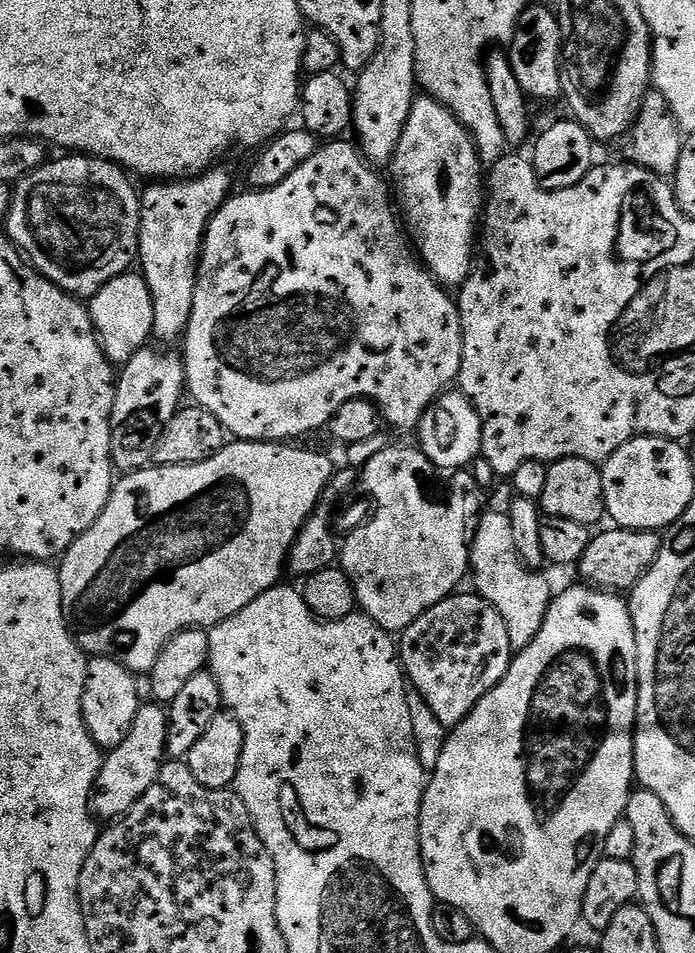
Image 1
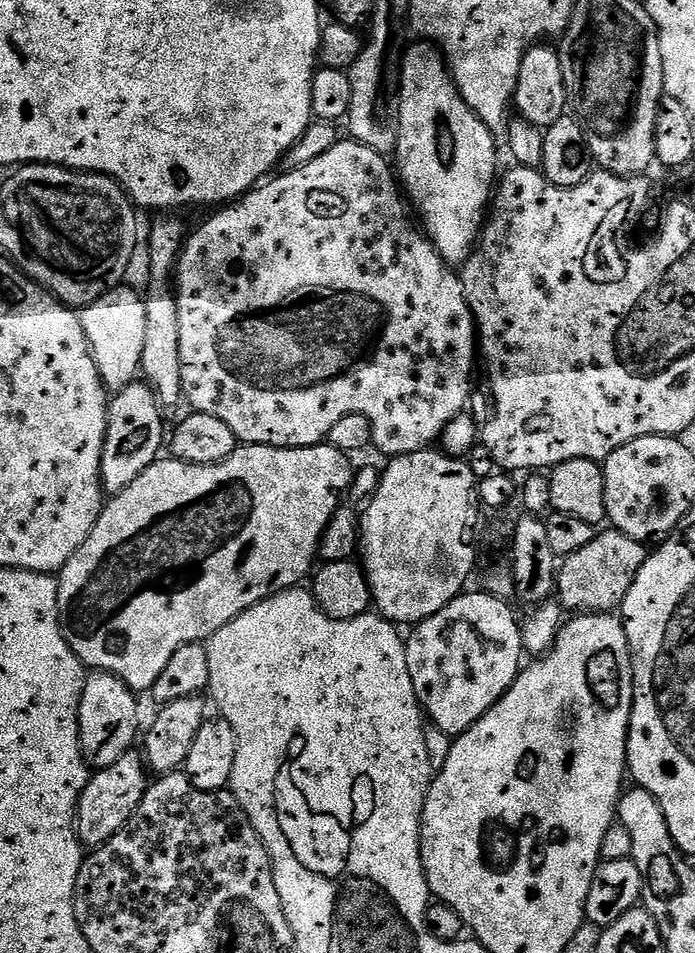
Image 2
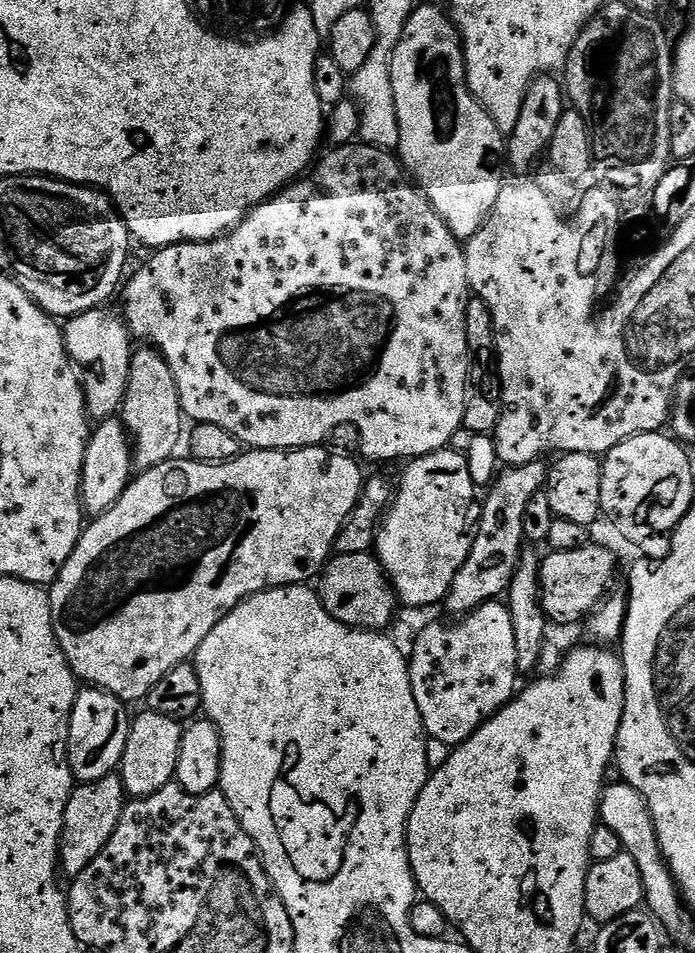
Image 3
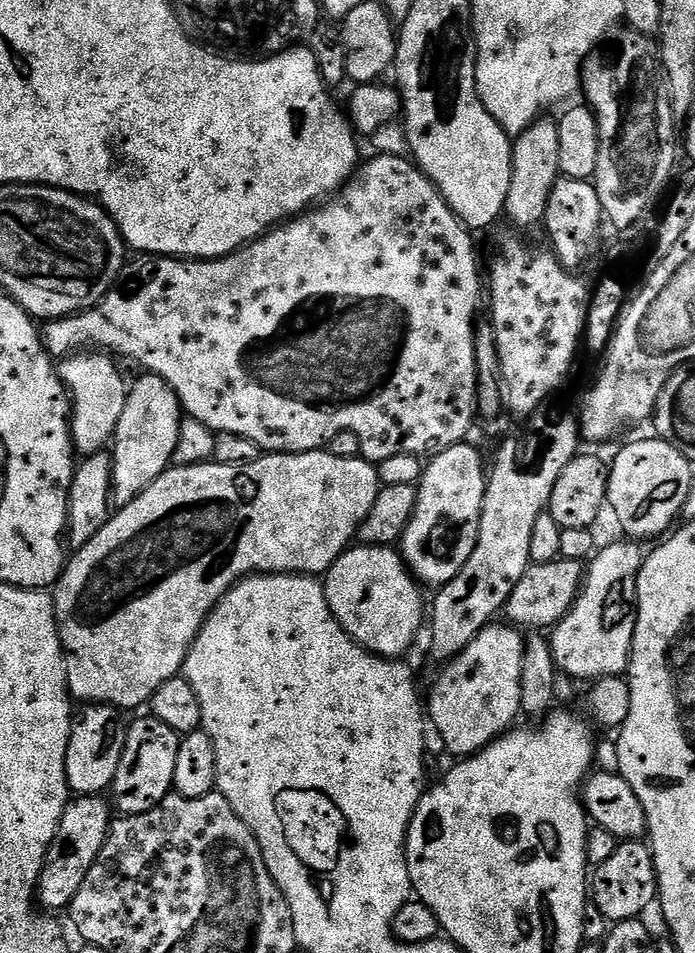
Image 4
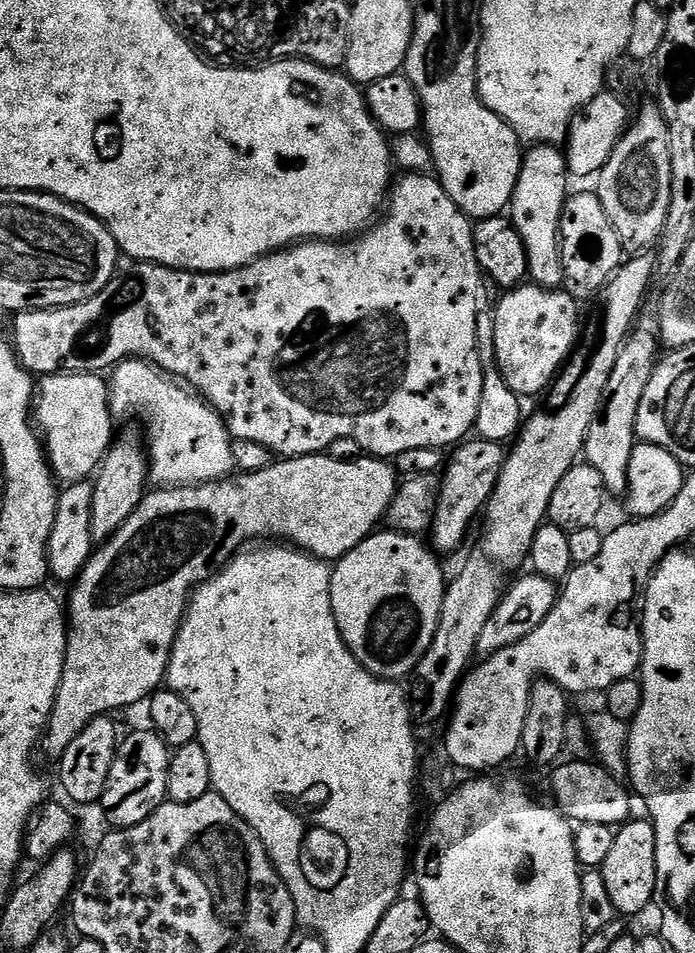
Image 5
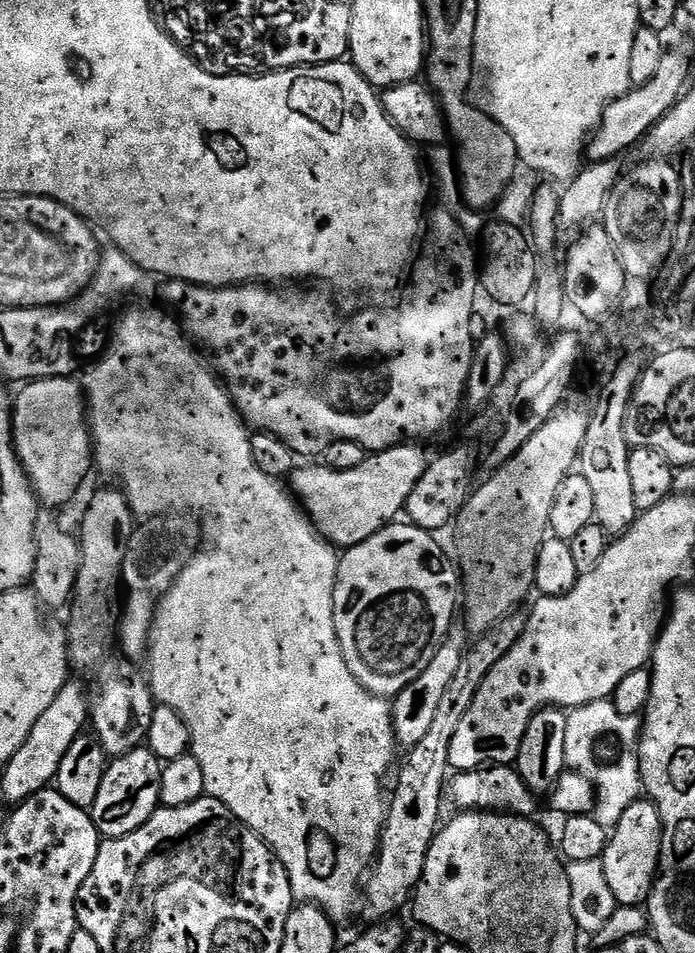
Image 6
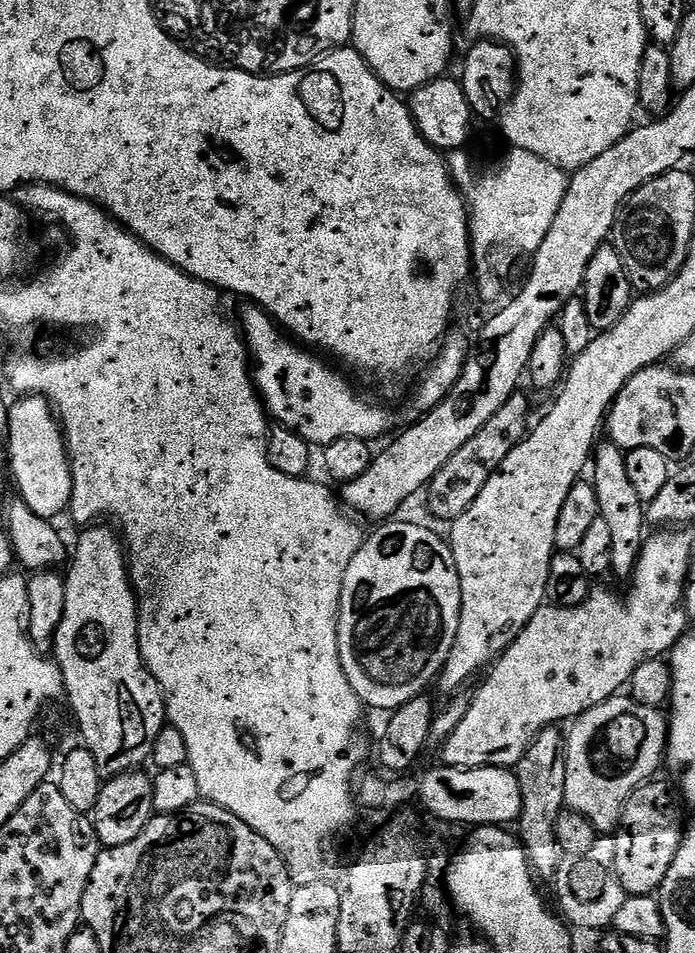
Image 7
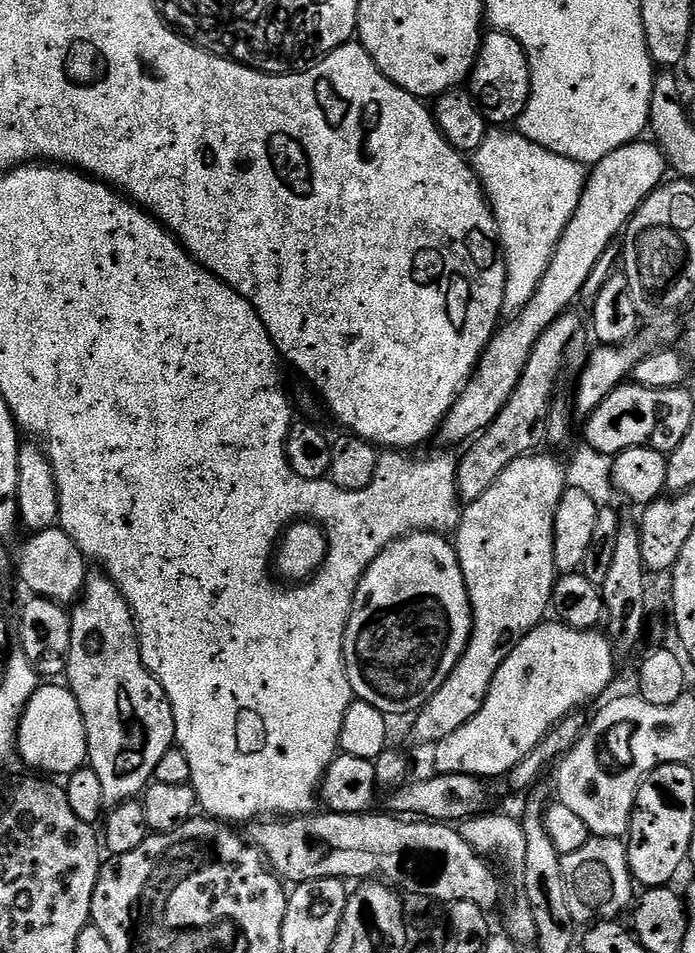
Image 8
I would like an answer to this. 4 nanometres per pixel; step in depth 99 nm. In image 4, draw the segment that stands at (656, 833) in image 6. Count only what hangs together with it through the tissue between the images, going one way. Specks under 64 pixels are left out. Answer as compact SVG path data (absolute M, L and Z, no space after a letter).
M640 840L617 843L614 854L606 862L595 865L590 876L590 900L604 916L605 921L619 922L643 917L648 907L657 899L656 867L652 850Z

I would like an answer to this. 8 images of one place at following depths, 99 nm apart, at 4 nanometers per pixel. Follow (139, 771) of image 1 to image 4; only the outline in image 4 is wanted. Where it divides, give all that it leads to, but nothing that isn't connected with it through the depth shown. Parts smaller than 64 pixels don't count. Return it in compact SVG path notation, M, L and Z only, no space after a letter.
M77 795L69 803L62 814L54 842L48 847L40 880L36 883L36 898L41 909L56 914L59 913L59 908L67 909L71 905L74 894L82 890L82 882L86 882L86 874L90 874L90 866L94 866L106 842L113 819L113 809L103 795Z

